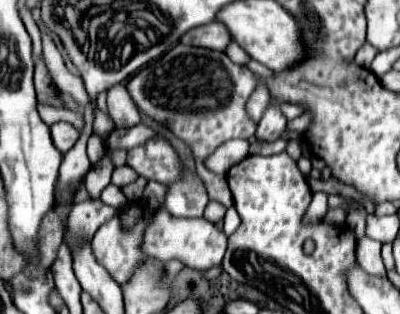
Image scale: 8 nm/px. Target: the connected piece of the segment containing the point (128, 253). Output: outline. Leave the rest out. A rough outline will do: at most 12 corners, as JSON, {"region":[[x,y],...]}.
{"region":[[142,205],[134,227],[120,215],[92,237],[98,263],[118,285],[148,259],[142,237],[154,209]]}

